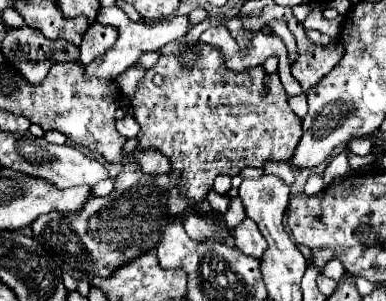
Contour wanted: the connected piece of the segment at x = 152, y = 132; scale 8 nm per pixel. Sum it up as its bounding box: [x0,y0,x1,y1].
[31,41,303,277]

